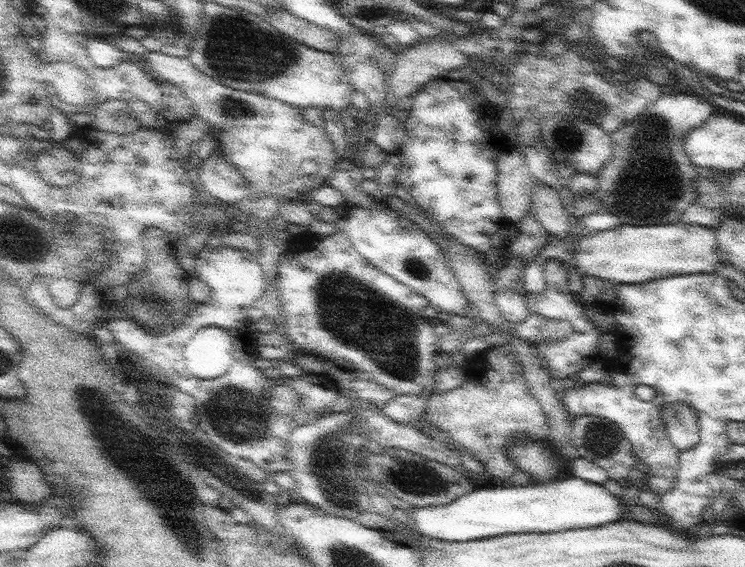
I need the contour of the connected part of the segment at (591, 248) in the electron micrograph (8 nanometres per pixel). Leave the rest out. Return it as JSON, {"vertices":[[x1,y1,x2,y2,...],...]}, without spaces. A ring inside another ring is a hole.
{"vertices":[[676,221,658,226,622,225,582,237,571,251,578,274,635,285,688,274,711,274,722,267,716,229]]}

